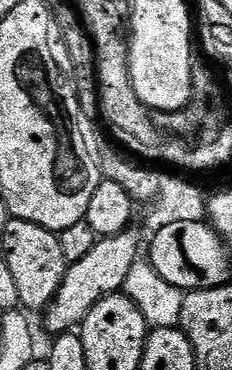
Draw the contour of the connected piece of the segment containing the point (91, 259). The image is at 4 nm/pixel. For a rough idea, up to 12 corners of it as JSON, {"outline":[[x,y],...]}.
{"outline":[[134,230],[103,236],[69,265],[44,309],[47,331],[77,329],[121,293],[139,263]]}

